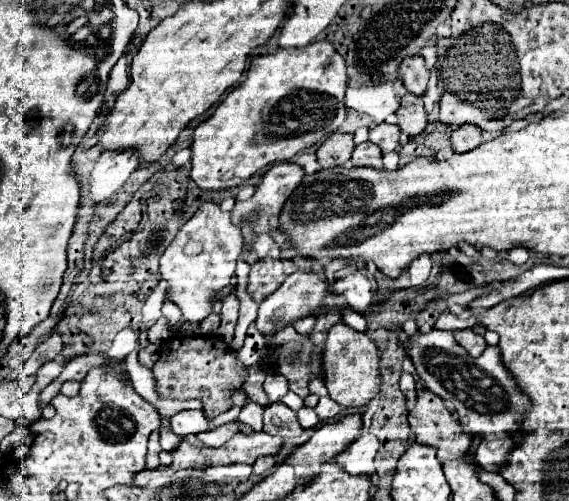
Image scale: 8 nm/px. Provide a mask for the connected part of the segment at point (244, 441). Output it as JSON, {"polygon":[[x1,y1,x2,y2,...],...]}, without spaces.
{"polygon":[[238,432,222,448,206,446,206,460,210,460,214,466,218,466,218,464,254,464,254,460,262,454,276,456,282,446,284,446,284,440,278,436,268,436,264,432,254,432,254,434,246,436,244,432]]}

